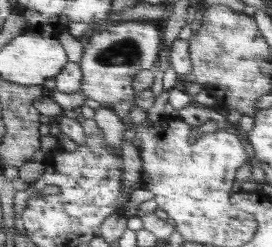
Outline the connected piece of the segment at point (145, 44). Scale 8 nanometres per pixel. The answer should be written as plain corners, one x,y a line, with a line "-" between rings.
115,21
96,28
89,35
90,41
86,44
86,53
81,63
85,71
83,89
79,93
68,95
55,93
55,100
66,110
82,107
86,99
94,99
104,106
114,106
116,103
129,101
137,113
138,93
134,87
135,79
142,71
152,69
158,63
164,43
162,31
154,25
154,21

